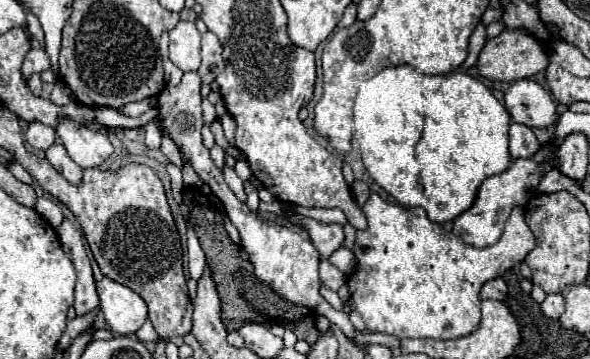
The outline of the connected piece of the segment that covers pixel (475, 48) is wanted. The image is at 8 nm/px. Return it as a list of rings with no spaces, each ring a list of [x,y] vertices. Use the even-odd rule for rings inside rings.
[[[479,23],[479,25],[475,27],[471,39],[469,39],[469,57],[463,61],[463,65],[461,65],[463,69],[469,69],[469,67],[473,67],[473,65],[477,63],[477,57],[479,57],[481,49],[483,49],[485,41],[487,41],[487,31],[485,31],[485,25]]]

